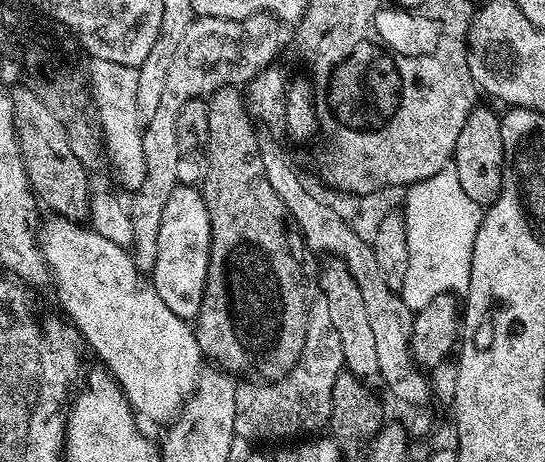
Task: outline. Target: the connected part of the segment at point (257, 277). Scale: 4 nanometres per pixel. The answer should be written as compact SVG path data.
M224 86L208 95L205 107L209 163L205 166L205 183L200 183L199 189L211 220L211 240L205 291L195 319L197 343L202 355L213 361L210 363L220 363L226 371L242 370L249 374L245 376L280 380L292 370L303 352L309 315L319 298L319 266L308 258L308 253L300 254L285 247L287 211L283 200L279 200L279 192L267 180L259 133L253 127L255 119L249 113L246 95L236 86Z

